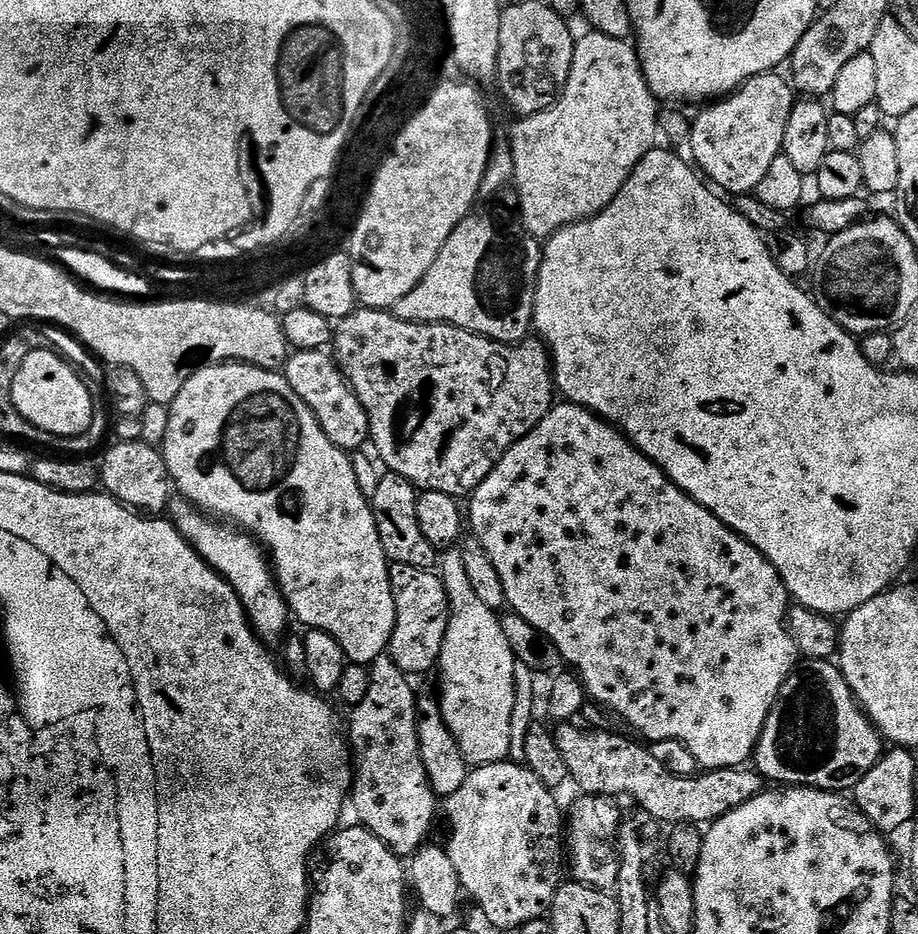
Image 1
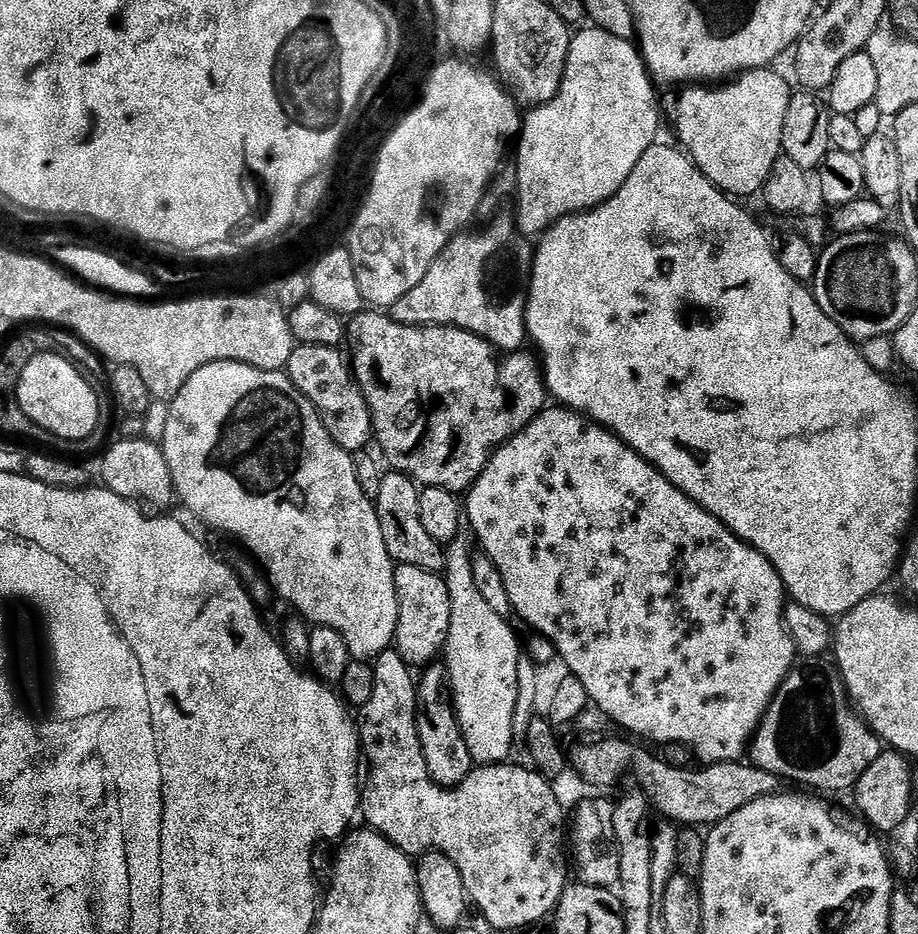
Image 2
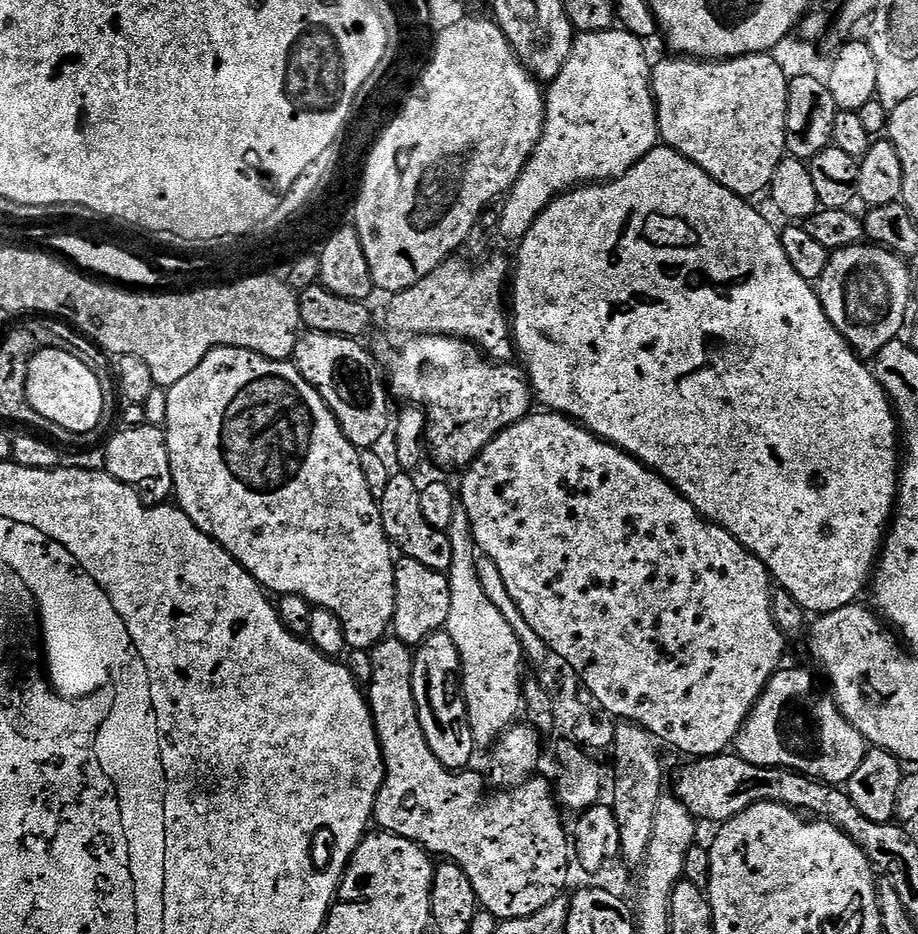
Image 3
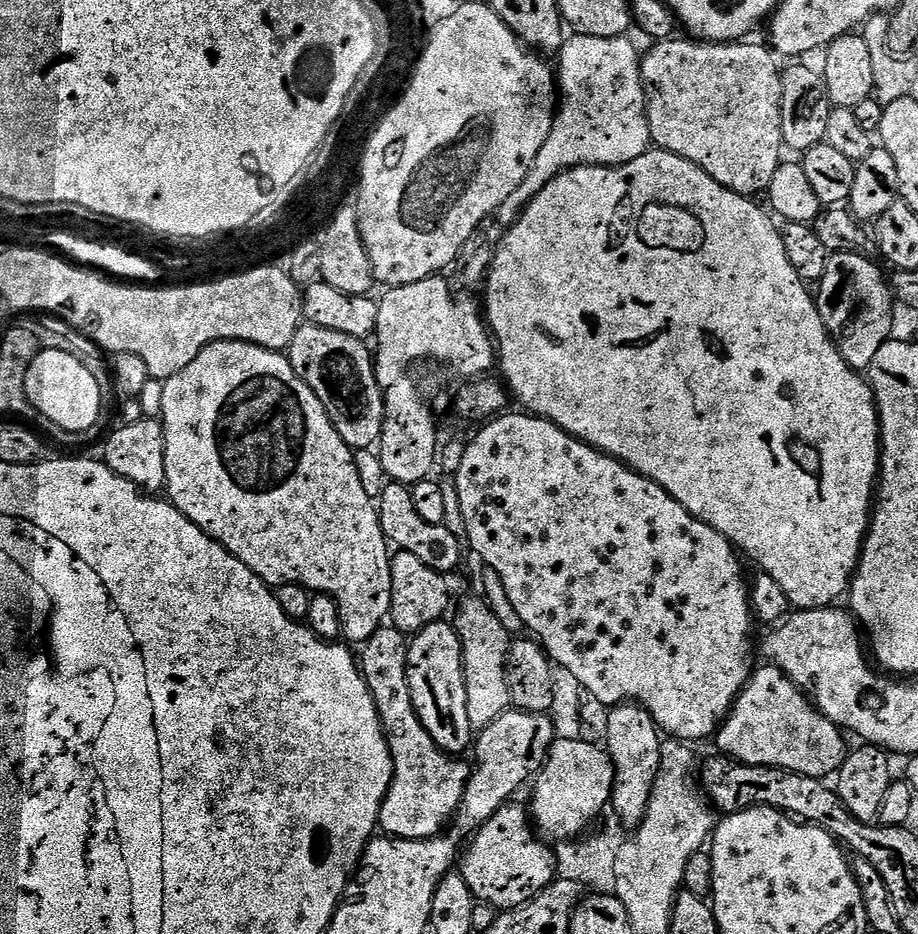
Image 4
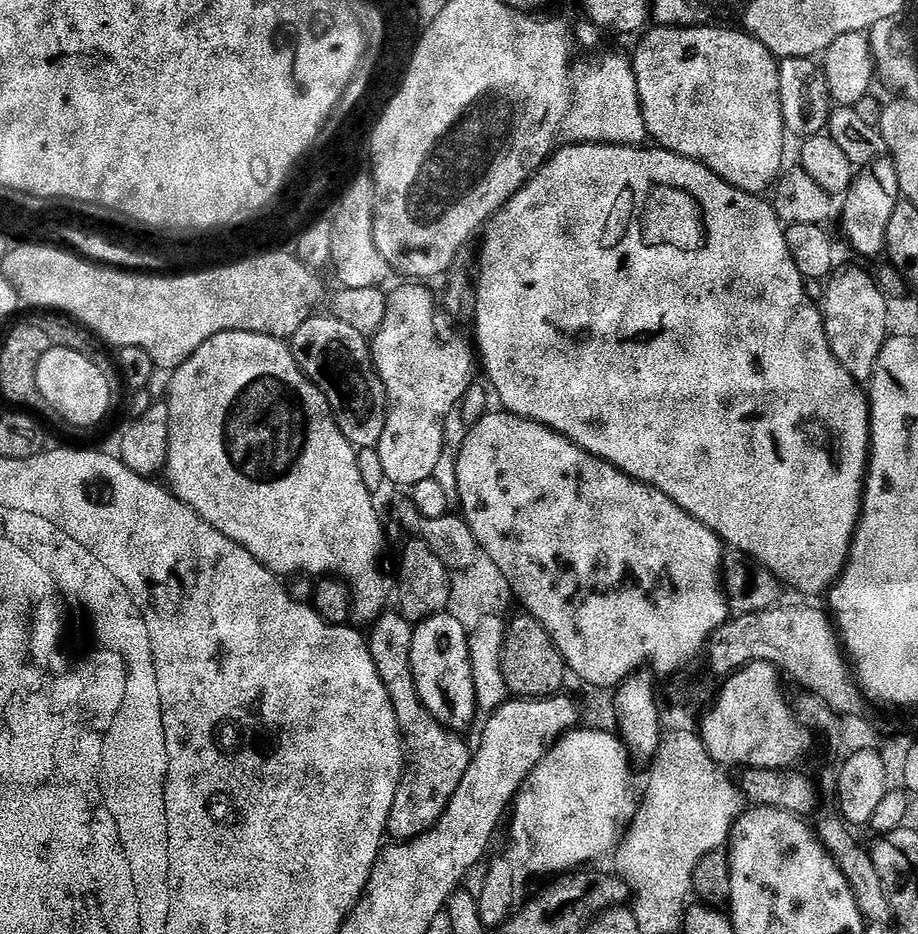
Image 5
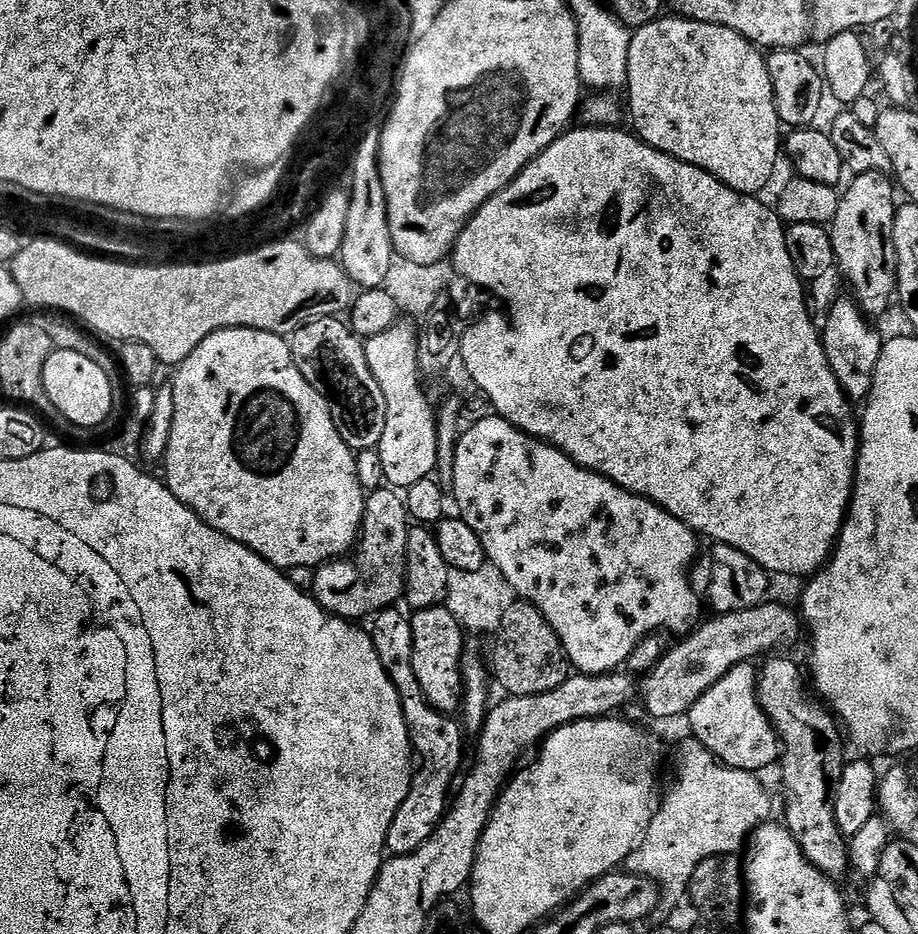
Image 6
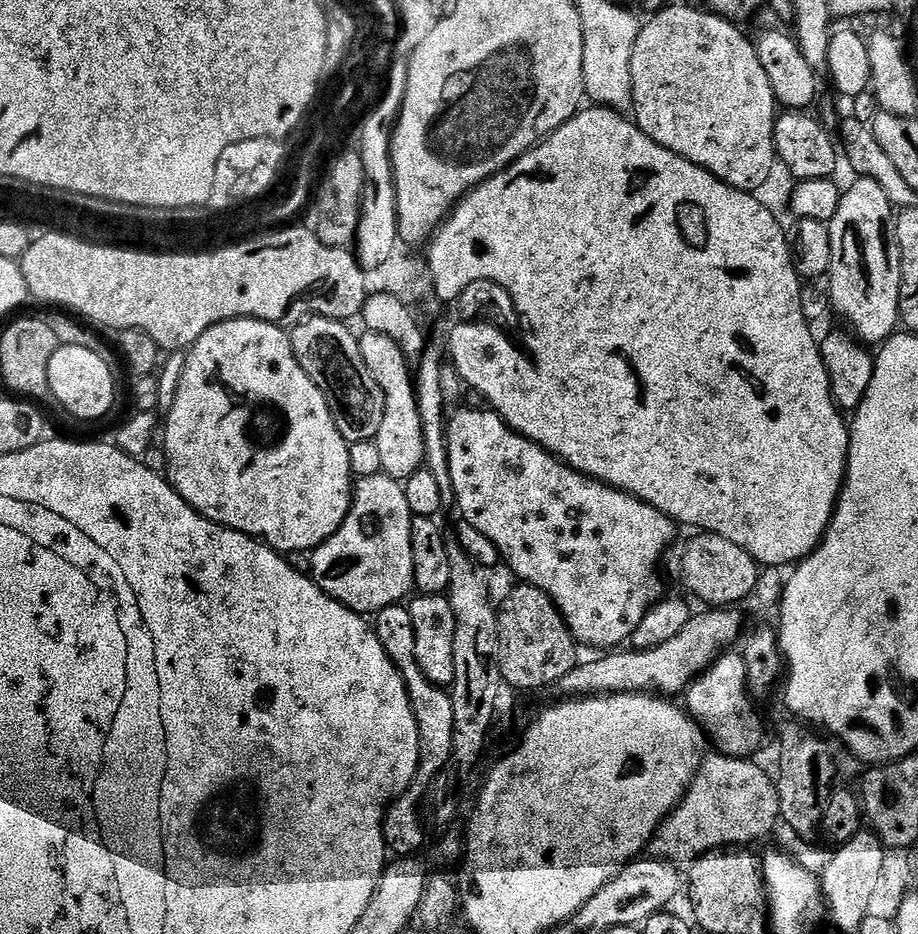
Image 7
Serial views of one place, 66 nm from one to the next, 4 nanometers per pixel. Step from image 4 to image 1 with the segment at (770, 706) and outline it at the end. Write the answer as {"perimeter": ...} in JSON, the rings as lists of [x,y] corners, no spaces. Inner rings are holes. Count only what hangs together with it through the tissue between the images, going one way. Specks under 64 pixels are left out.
{"perimeter":[[[816,662],[804,667],[799,669],[798,675],[789,676],[782,686],[779,700],[766,718],[760,740],[756,743],[754,768],[765,781],[777,780],[775,783],[780,786],[803,786],[818,788],[822,792],[844,794],[847,793],[847,788],[848,791],[855,789],[864,775],[880,761],[886,744],[876,725],[868,719],[868,713],[861,709],[856,697],[852,695],[851,686],[844,681],[843,672],[835,663]],[[799,676],[804,680],[812,680],[801,696]]]}

